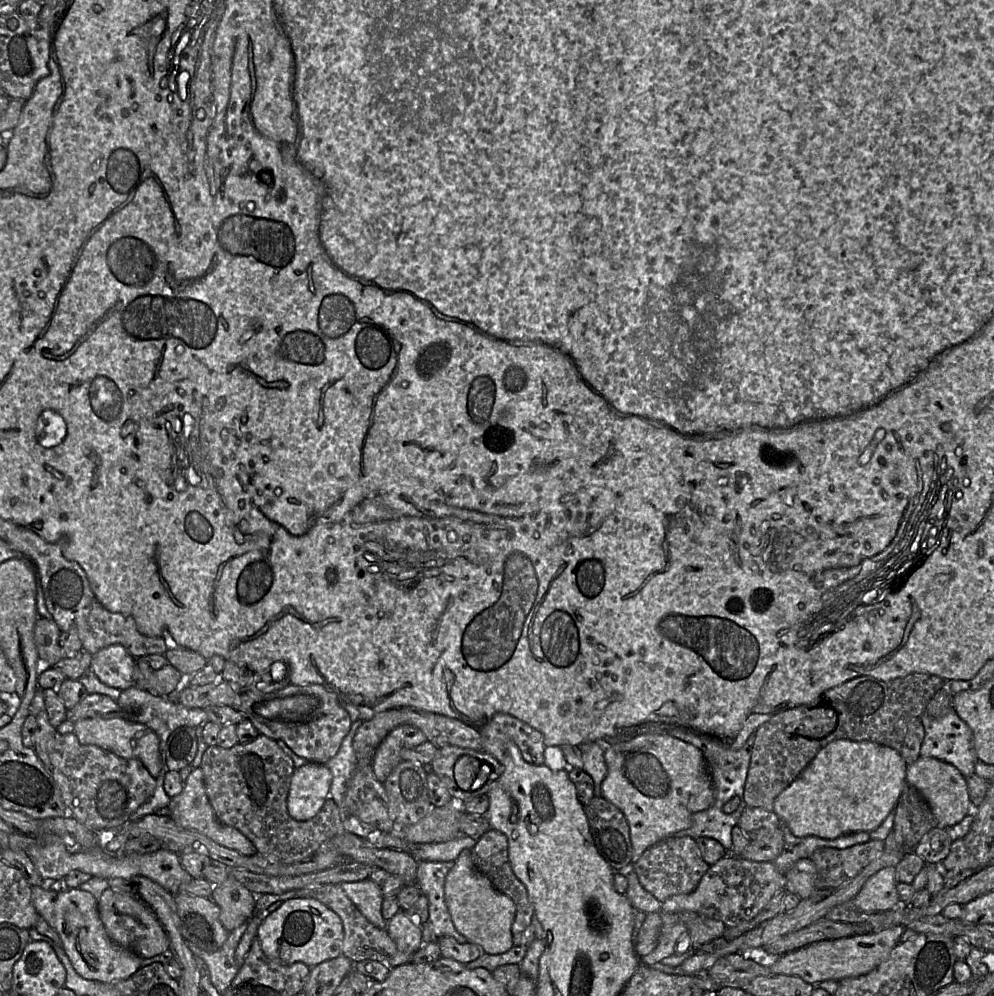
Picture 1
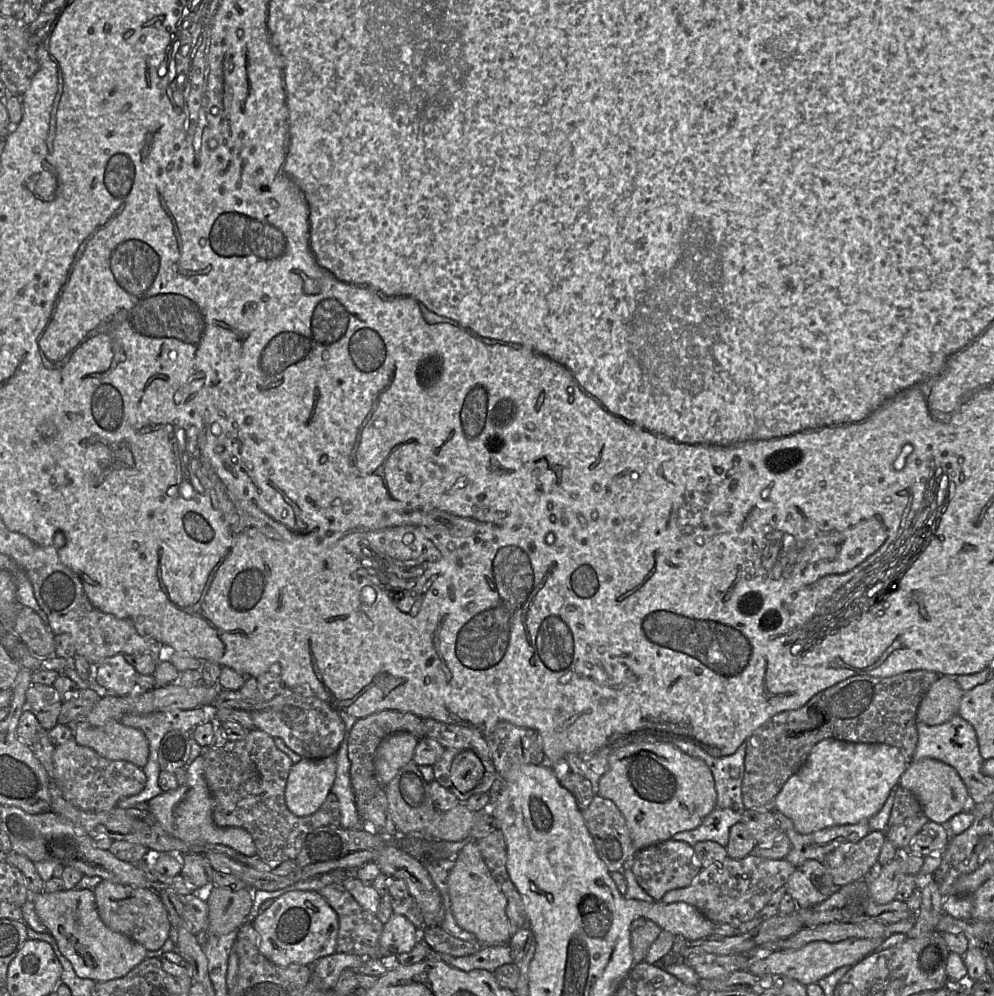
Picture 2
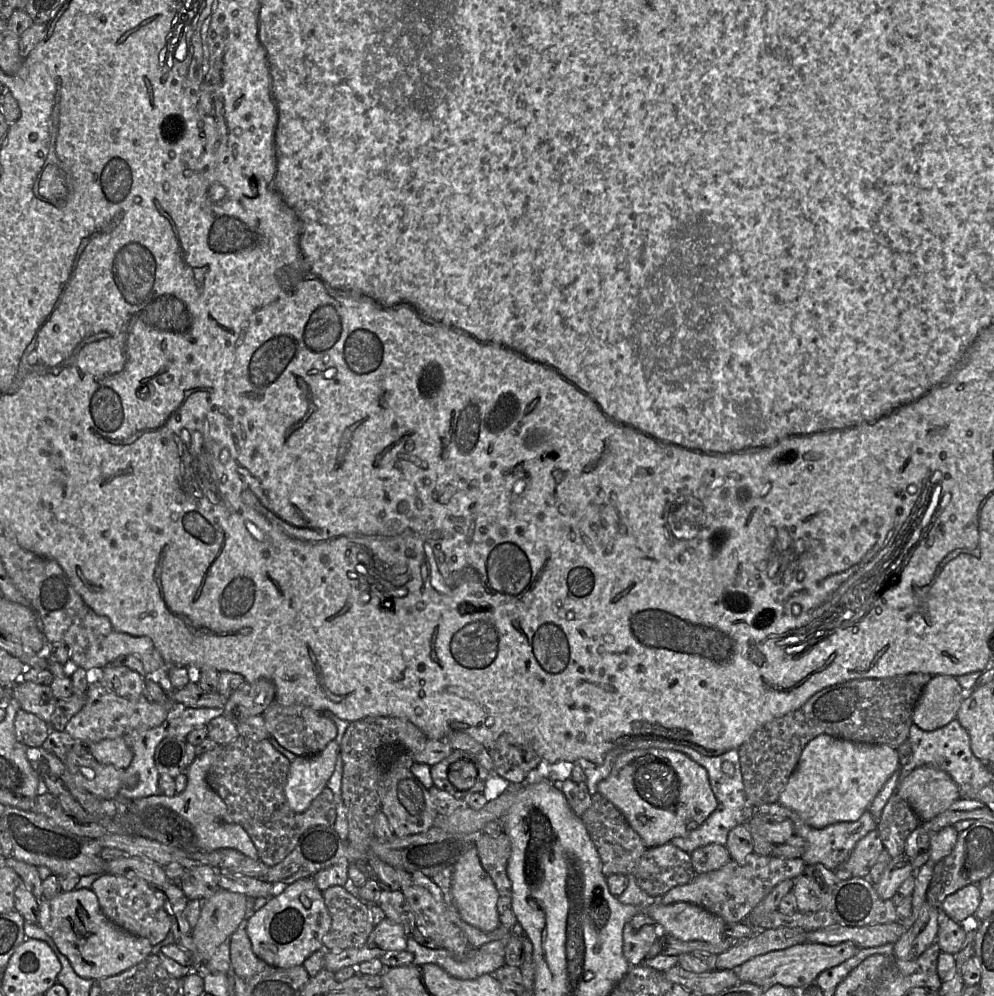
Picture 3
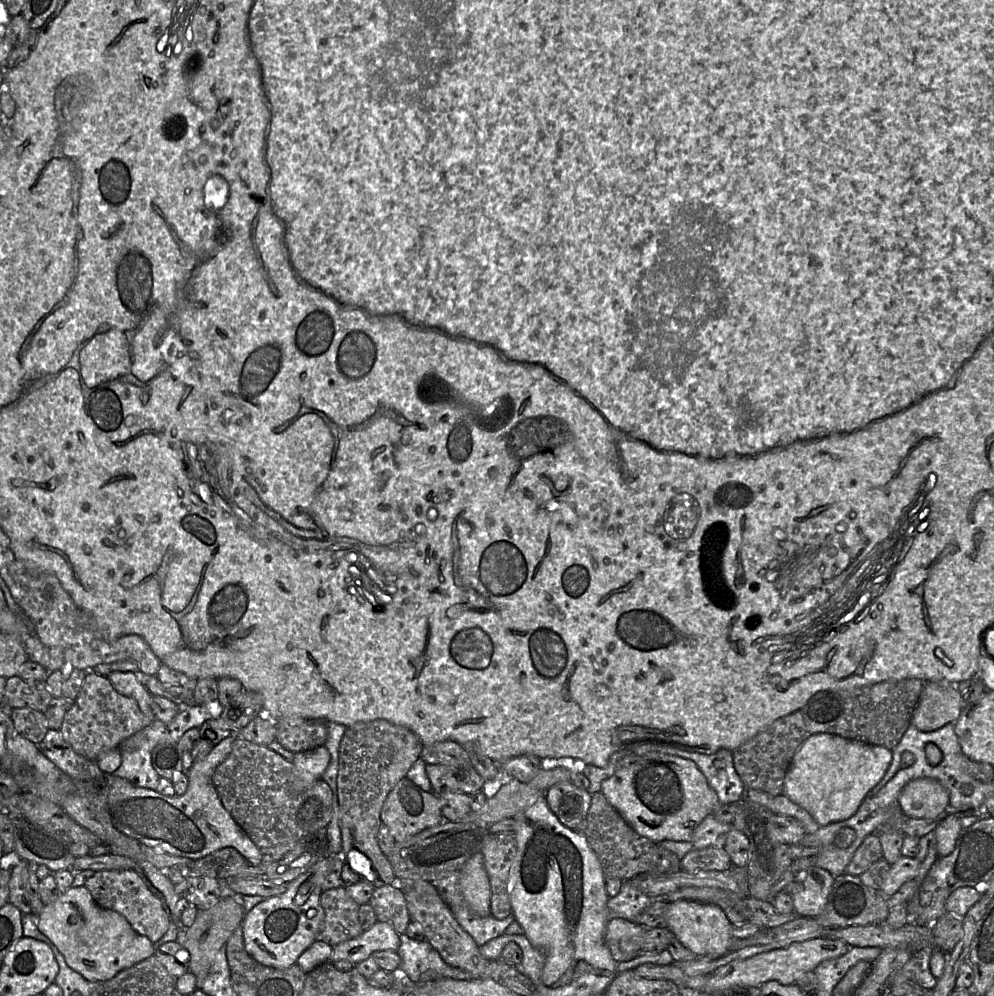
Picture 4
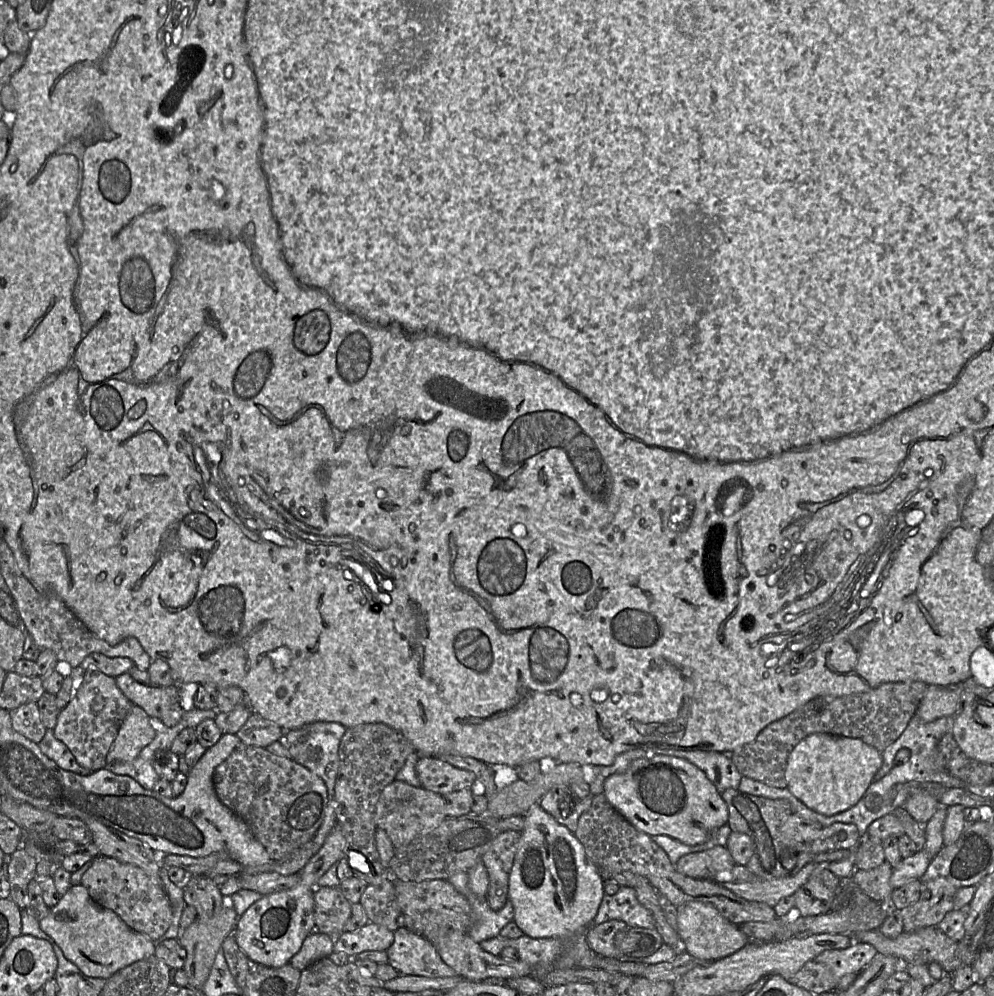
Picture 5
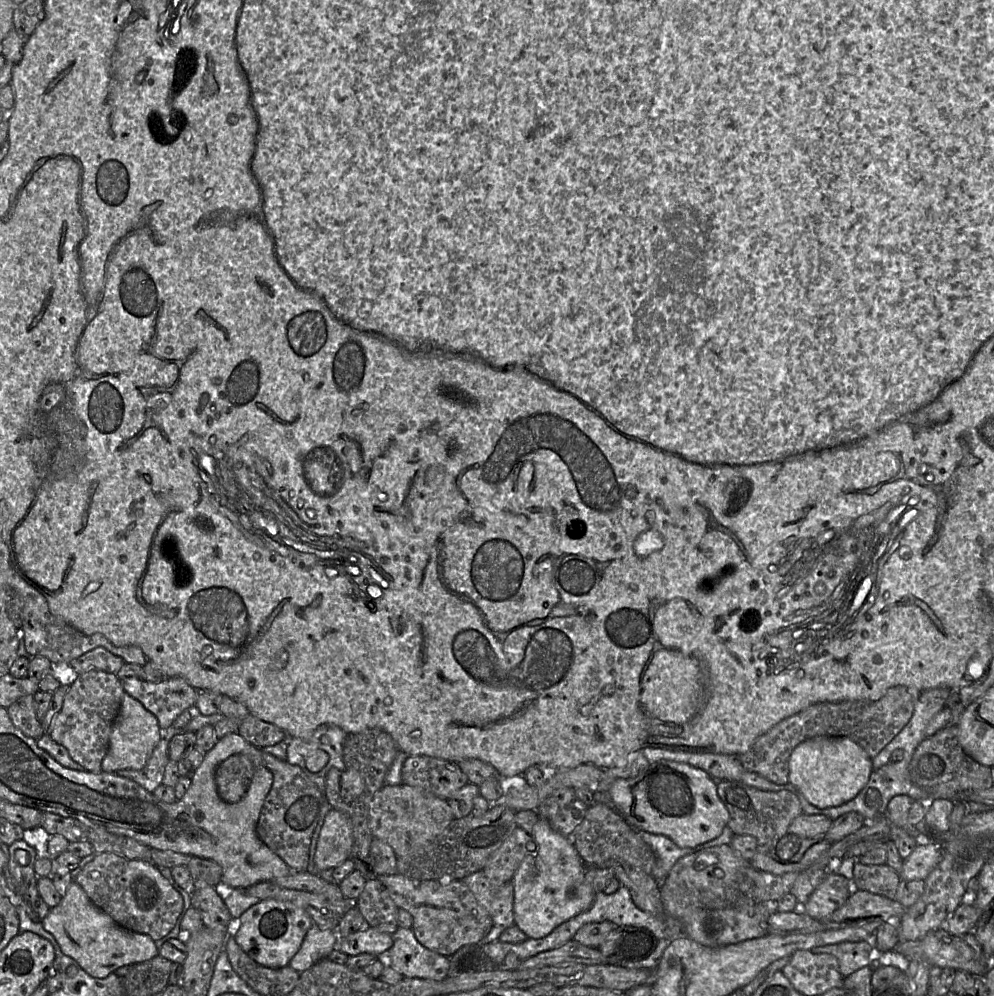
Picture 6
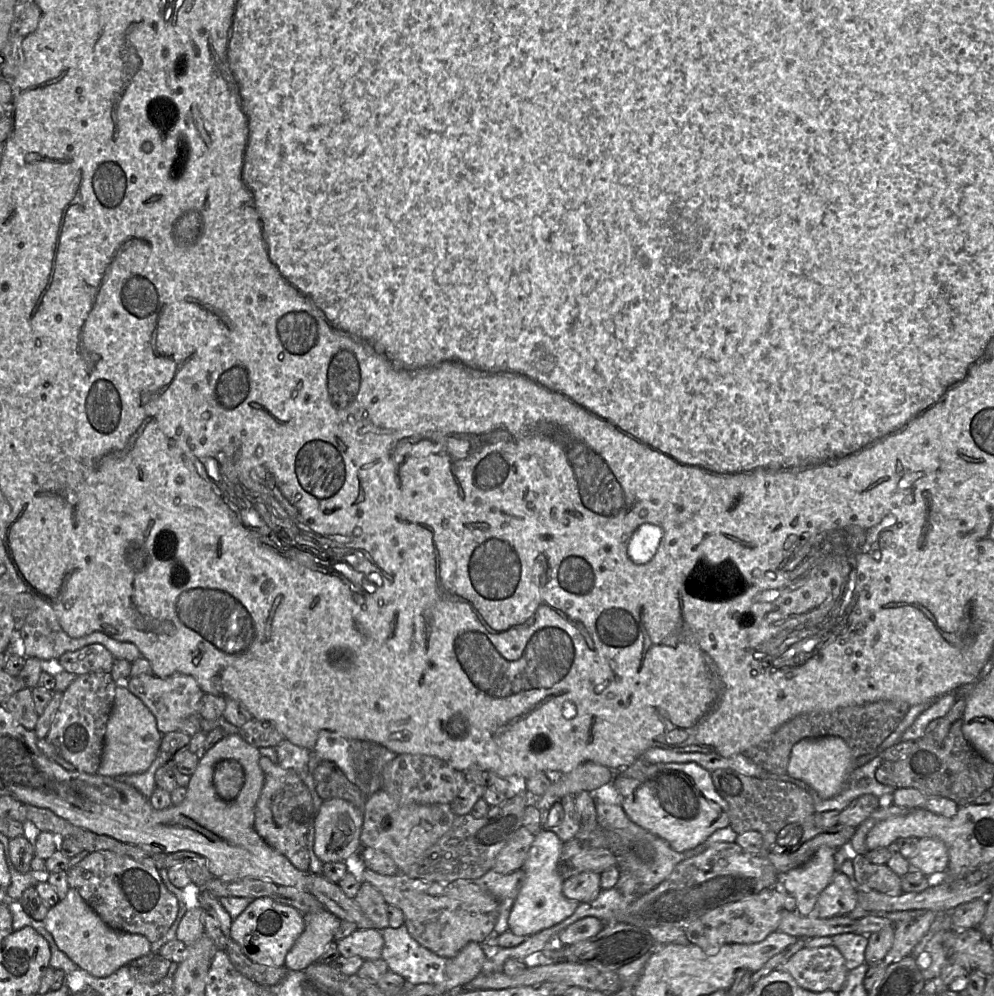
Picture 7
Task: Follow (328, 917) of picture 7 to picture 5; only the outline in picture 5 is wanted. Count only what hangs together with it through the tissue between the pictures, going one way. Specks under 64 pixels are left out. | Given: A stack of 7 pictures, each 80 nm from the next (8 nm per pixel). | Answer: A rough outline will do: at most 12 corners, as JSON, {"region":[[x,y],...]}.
{"region":[[314,930],[290,965],[300,971],[334,952],[334,940]]}

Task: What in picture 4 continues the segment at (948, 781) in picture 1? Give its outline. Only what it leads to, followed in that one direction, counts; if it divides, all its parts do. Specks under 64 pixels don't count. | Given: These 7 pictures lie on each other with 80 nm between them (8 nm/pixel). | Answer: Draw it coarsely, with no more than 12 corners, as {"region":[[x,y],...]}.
{"region":[[931,778],[908,782],[899,795],[902,812],[939,819],[949,792]]}

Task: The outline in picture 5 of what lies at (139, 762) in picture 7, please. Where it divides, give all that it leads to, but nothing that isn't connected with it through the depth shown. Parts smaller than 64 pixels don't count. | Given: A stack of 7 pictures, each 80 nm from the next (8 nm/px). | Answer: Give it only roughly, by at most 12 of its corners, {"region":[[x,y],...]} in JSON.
{"region":[[132,705],[106,763],[129,762],[156,736],[157,723]]}

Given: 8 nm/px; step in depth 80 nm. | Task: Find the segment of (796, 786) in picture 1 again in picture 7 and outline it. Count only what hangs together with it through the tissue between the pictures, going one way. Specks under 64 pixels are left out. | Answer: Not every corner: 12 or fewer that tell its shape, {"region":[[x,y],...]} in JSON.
{"region":[[835,736],[792,747],[786,774],[829,799],[857,768]]}

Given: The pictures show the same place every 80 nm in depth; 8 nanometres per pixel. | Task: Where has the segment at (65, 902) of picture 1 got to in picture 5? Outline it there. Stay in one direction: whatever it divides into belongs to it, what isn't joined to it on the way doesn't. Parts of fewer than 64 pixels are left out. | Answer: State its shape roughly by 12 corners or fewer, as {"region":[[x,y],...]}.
{"region":[[71,885],[39,921],[66,959],[108,979],[152,939]]}

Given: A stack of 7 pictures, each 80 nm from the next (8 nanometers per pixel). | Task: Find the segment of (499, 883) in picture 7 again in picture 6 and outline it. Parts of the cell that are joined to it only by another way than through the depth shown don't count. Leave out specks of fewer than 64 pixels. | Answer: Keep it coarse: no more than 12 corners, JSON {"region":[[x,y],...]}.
{"region":[[483,871],[461,880],[493,920],[480,945],[514,925],[513,882]]}

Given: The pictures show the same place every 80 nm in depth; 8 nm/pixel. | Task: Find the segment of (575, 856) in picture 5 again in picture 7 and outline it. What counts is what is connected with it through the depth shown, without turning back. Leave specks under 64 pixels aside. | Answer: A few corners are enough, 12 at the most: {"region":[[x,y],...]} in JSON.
{"region":[[542,828],[522,867],[508,918],[532,936],[563,921],[579,902],[562,891],[563,841]]}

